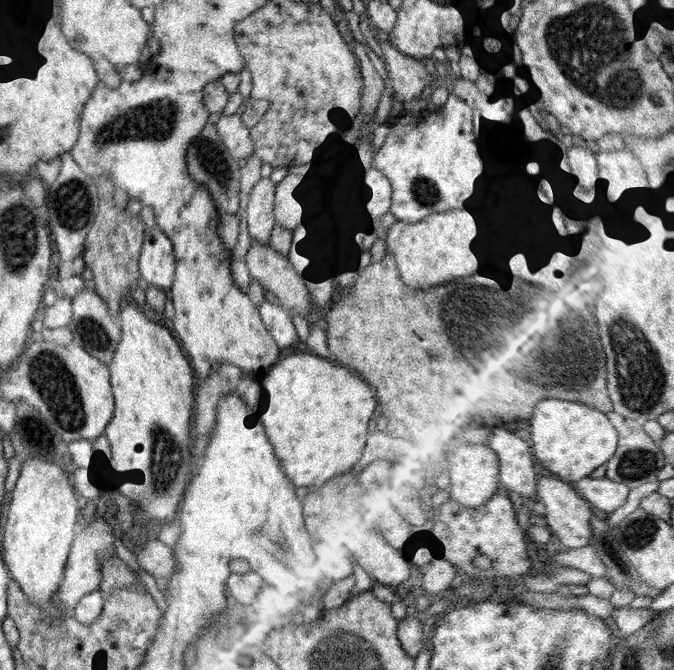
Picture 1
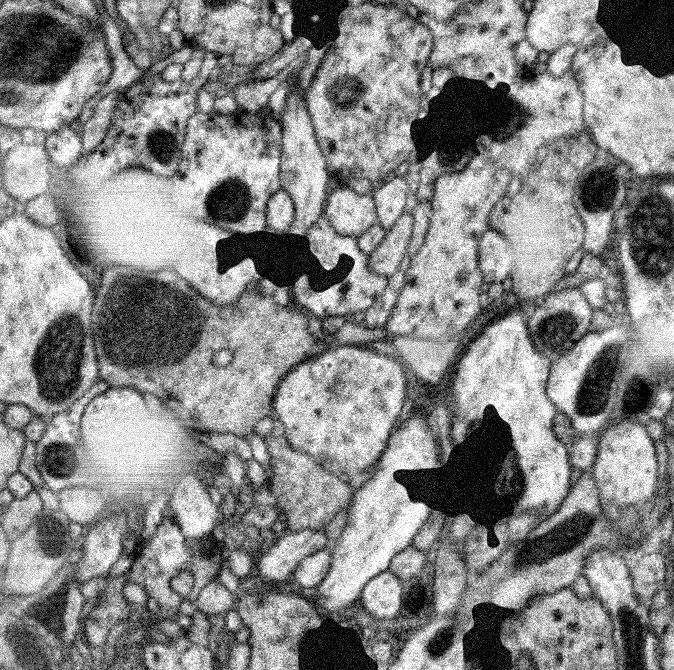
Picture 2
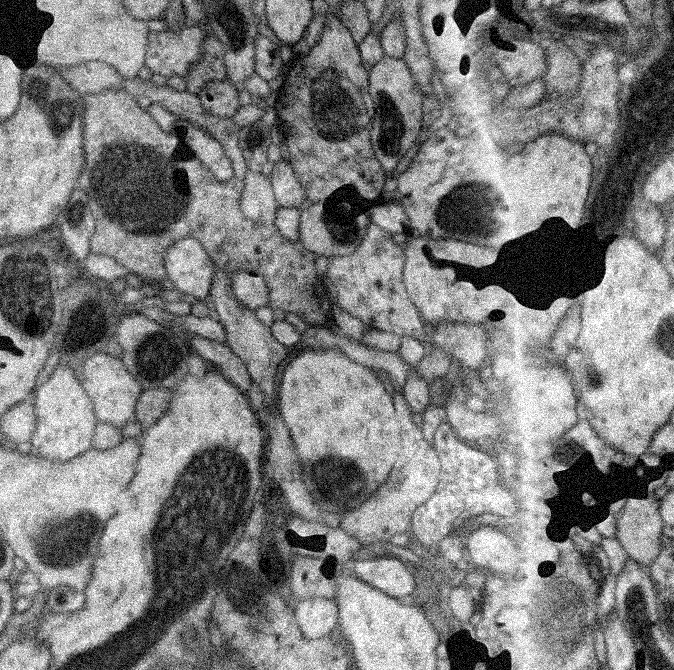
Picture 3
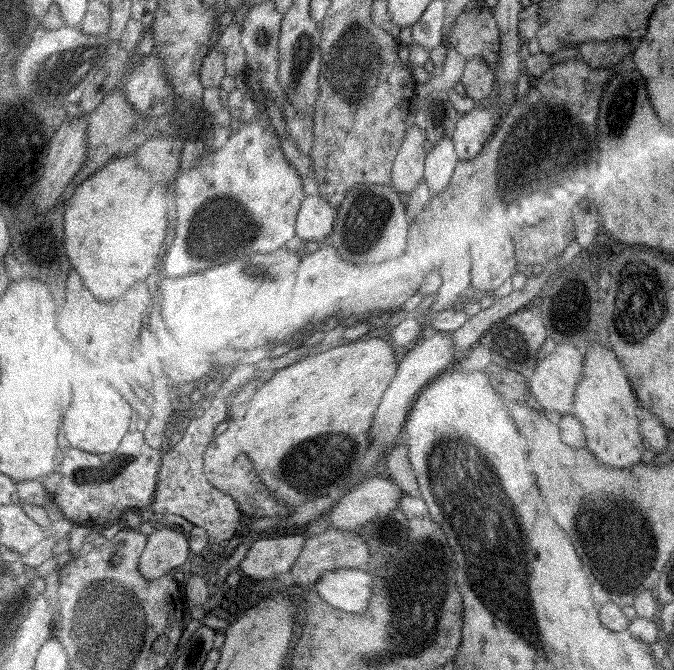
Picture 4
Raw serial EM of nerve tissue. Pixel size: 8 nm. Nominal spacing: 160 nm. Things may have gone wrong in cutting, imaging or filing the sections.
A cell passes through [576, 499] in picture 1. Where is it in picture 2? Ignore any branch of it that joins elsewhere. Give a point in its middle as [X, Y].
[102, 546]

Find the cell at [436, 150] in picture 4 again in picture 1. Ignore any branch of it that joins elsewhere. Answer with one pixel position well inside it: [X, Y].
[275, 273]

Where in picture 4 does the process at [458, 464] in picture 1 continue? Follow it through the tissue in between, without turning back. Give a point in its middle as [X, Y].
[165, 550]

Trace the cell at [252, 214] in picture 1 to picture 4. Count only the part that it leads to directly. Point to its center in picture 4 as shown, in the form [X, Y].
[410, 167]

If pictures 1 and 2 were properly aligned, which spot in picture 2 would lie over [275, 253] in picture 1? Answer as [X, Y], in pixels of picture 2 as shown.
[371, 256]

